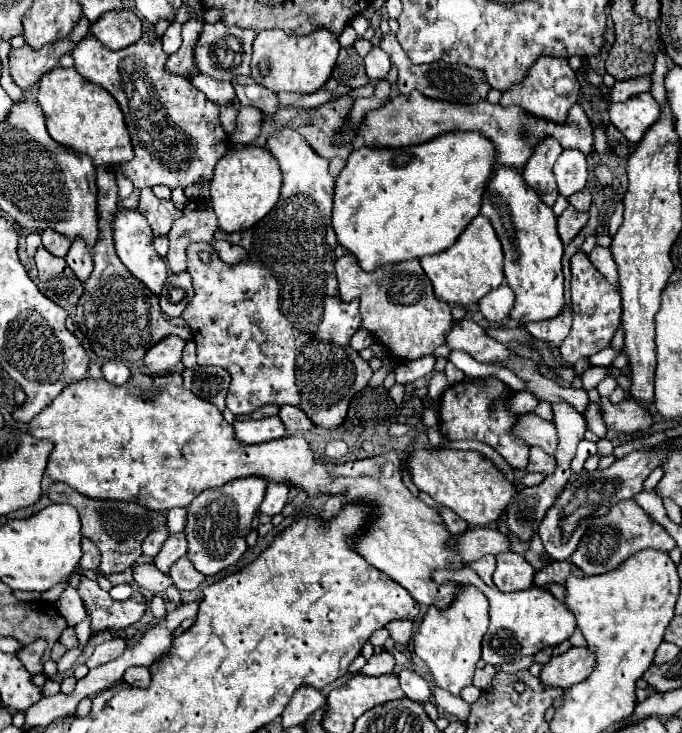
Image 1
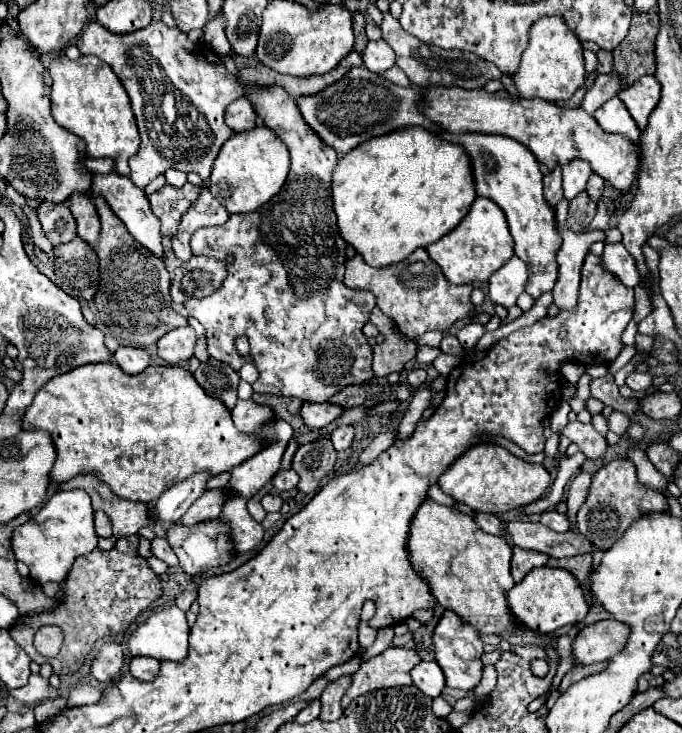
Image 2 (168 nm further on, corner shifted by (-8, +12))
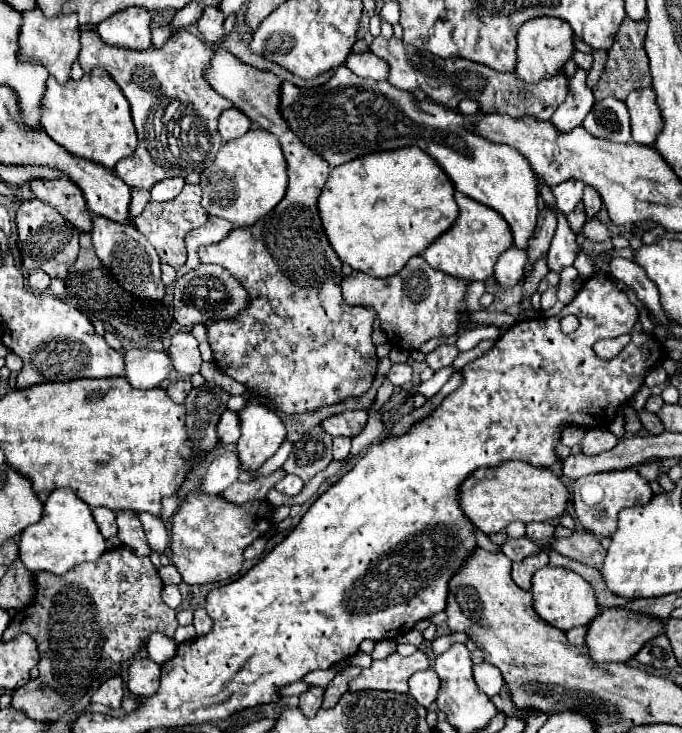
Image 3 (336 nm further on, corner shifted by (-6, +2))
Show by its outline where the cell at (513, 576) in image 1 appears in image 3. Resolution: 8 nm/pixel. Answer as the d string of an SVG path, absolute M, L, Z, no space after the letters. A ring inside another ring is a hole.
M538 552L538 554L532 554L532 556L524 558L522 562L514 562L512 564L512 580L522 590L530 590L530 580L532 580L534 572L544 568L546 564L548 564L548 554L546 552Z

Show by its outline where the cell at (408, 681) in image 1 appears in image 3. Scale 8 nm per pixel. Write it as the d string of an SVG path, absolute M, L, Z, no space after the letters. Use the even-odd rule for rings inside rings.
M432 668L422 670L422 672L414 672L412 678L408 680L408 684L410 684L410 694L424 708L430 708L430 704L436 702L436 694L440 690L440 678Z

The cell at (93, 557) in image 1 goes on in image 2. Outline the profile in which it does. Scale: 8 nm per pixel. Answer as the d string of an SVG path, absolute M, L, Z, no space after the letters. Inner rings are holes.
M96 512L94 514L96 518L96 532L100 538L110 538L112 536L112 522L108 520L106 512Z

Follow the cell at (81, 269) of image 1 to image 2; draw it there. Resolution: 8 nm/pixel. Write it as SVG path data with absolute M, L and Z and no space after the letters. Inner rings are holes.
M74 192L72 196L68 196L66 204L76 218L78 236L82 240L86 240L88 244L96 246L96 240L100 238L100 218L96 216L96 208L94 208L92 198L88 194Z

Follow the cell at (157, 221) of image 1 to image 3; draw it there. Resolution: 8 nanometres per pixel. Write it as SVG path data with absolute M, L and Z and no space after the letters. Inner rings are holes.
M186 184L184 190L168 202L148 202L144 212L134 218L134 224L146 236L146 240L156 248L160 262L170 264L174 268L180 268L186 262L186 248L184 248L186 232L202 226L206 220L208 220L208 214L200 206L200 186Z

